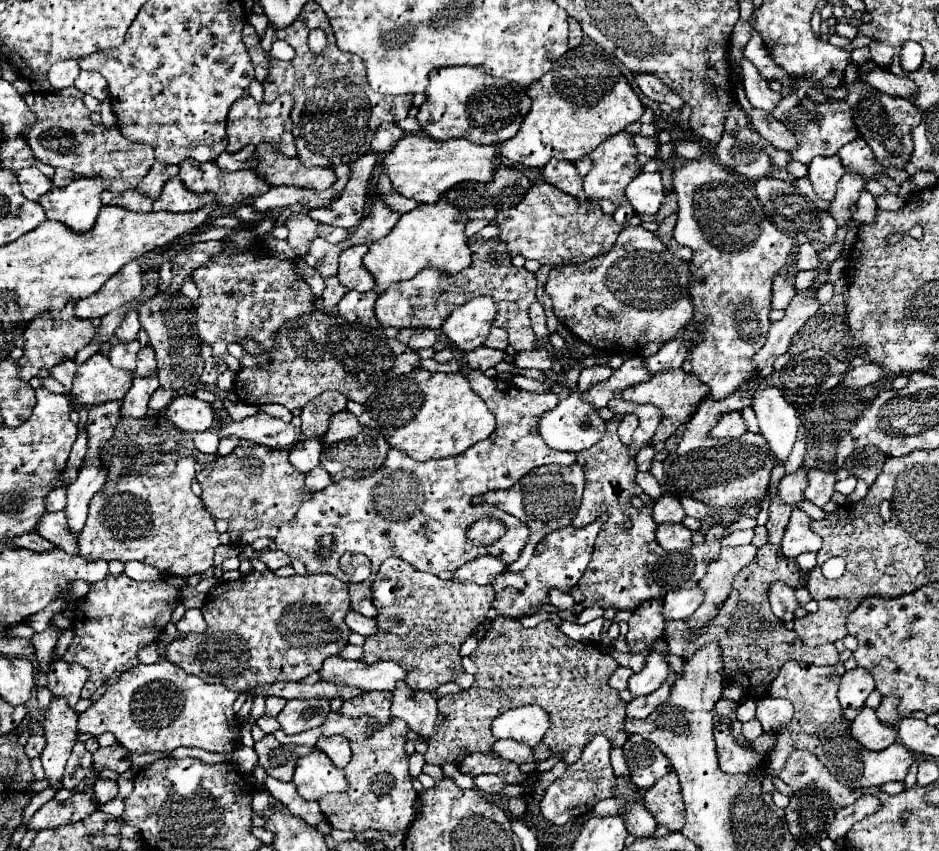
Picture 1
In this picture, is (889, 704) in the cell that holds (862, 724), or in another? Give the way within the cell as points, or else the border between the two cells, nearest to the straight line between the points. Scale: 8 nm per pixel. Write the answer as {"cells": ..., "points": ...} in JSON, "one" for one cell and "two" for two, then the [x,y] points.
{"cells":"two","points":[[876,711],[877,717],[880,719],[880,722],[886,723],[890,726],[897,727]]}

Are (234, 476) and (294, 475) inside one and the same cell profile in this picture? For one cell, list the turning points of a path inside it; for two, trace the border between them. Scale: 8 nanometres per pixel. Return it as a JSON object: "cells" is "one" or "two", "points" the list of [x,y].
{"cells":"one","points":[[276,484]]}

